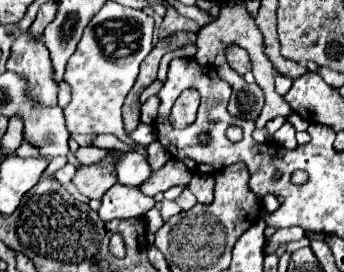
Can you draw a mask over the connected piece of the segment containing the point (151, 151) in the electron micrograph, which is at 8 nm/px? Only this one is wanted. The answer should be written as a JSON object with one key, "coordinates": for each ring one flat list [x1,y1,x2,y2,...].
{"coordinates":[[156,140,153,141,148,147,148,159,151,168,153,170,159,169,163,166,163,163,166,163,168,159,170,159,170,154,164,147,162,147,161,143]]}

